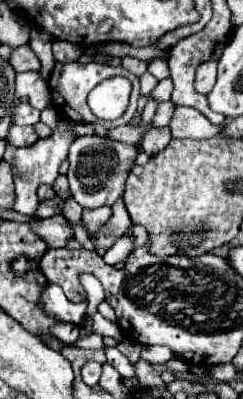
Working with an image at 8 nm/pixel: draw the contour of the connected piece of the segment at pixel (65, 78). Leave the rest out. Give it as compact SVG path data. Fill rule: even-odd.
M69 62L69 64L55 64L53 72L51 72L51 80L49 80L49 90L51 90L51 104L53 108L57 110L57 114L65 120L71 120L71 122L89 122L89 124L101 124L105 128L115 128L115 126L123 126L123 124L129 124L131 118L135 116L135 110L137 110L137 98L139 98L139 78L131 72L127 72L123 66L105 66L105 64L97 64L97 62L89 62L89 64L79 64L79 62ZM111 76L125 76L131 80L133 84L133 90L131 90L130 100L125 110L125 114L113 122L103 122L99 120L87 106L87 94L93 90L95 84L99 84L101 80L105 78L111 78Z

